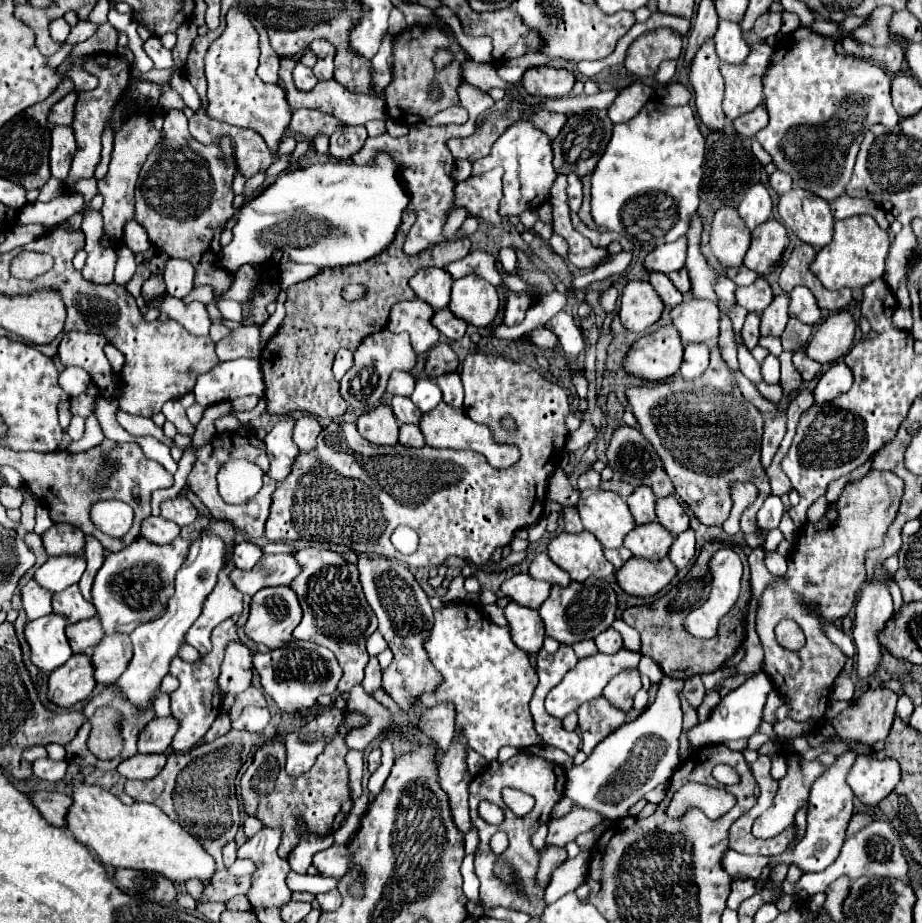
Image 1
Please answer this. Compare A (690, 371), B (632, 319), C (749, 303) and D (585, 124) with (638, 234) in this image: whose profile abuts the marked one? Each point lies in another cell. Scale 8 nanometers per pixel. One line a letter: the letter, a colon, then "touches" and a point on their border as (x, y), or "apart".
A: apart
B: apart
C: apart
D: touches (604, 150)

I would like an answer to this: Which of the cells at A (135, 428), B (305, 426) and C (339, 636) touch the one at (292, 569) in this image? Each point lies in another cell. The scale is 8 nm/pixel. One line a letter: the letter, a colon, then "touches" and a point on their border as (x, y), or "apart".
A: apart
B: apart
C: touches (300, 568)

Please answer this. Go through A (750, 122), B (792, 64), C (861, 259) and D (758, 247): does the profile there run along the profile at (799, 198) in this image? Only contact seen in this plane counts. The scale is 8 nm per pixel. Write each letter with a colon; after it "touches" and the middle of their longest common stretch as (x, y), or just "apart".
A: apart
B: touches (812, 193)
C: touches (831, 239)
D: touches (784, 226)

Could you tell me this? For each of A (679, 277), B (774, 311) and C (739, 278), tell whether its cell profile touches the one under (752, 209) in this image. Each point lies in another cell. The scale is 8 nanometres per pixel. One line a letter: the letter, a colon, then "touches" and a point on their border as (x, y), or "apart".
A: apart
B: apart
C: apart

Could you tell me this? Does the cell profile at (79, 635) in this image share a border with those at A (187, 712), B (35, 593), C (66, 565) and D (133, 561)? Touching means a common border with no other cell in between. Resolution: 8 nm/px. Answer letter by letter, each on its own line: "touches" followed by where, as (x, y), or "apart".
A: apart
B: apart
C: apart
D: touches (100, 624)

